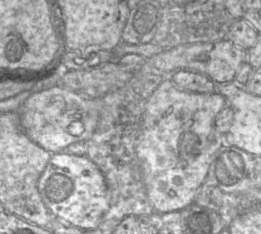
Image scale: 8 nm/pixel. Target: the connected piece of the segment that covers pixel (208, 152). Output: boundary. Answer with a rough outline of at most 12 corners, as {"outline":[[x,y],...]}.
{"outline":[[166,76],[136,155],[155,212],[194,198],[223,144],[219,92]]}

